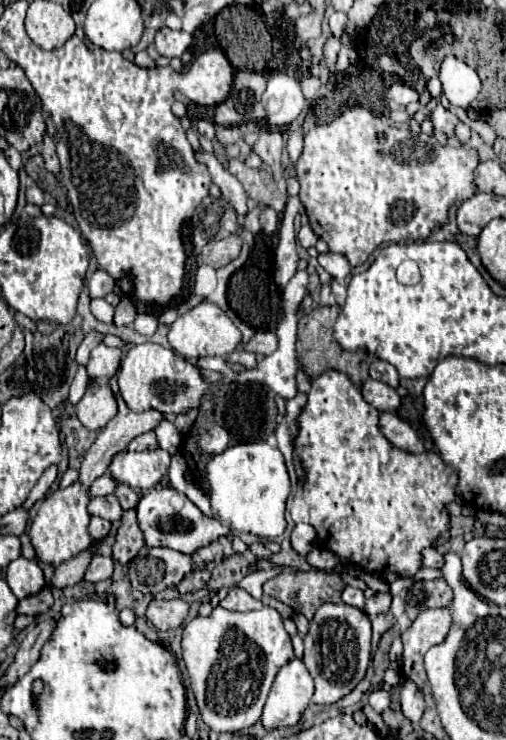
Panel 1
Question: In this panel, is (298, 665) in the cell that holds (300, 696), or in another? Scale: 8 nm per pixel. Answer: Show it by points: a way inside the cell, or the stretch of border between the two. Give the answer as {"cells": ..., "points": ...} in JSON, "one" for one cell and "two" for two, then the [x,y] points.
{"cells":"one","points":[[291,683]]}

